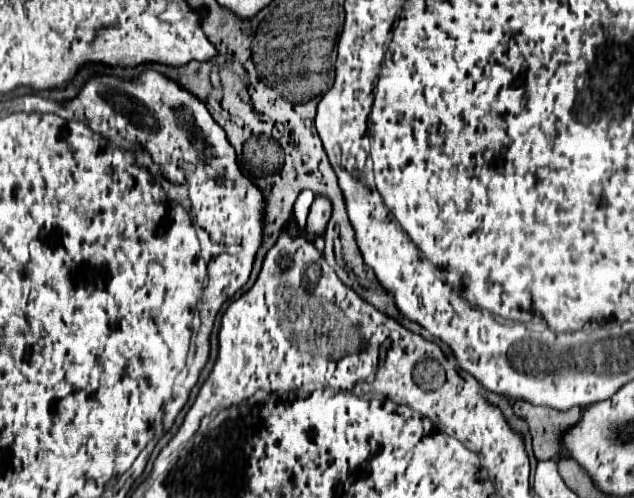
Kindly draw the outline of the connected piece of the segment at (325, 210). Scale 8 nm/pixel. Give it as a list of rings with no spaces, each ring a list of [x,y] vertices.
[[[316,195],[310,213],[308,213],[308,225],[306,225],[306,235],[310,237],[310,241],[314,241],[316,235],[322,235],[326,229],[326,223],[332,215],[332,203],[328,197],[324,195]]]

